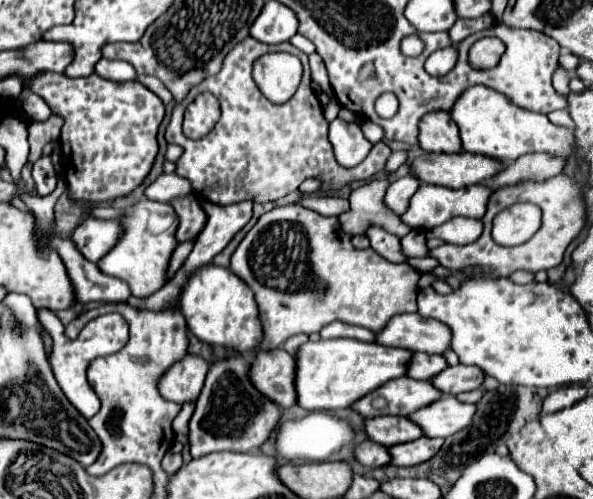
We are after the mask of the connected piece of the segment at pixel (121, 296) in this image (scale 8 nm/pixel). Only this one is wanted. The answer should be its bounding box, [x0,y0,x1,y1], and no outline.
[46,235,130,303]

